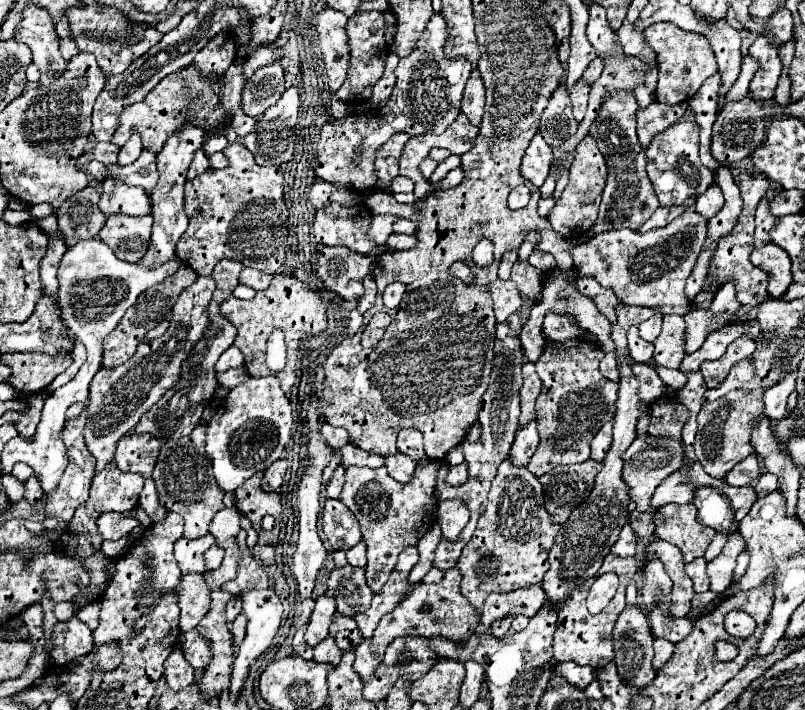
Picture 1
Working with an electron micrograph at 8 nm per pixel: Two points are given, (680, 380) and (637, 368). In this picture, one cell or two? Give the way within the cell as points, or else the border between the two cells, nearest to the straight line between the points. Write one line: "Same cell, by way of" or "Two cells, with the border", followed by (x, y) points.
Two cells, with the border (655, 366), (657, 374), (660, 376), (660, 379), (664, 381), (666, 388)

